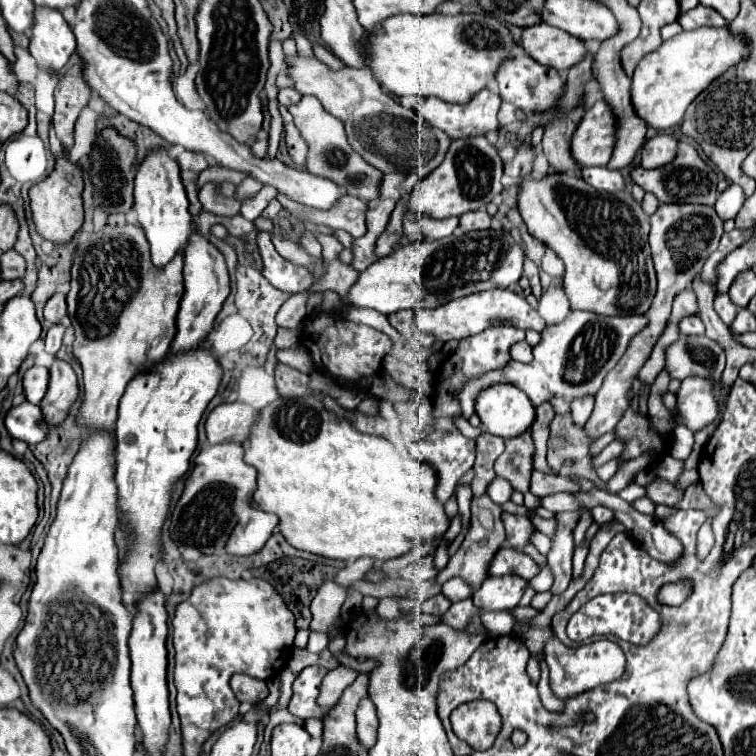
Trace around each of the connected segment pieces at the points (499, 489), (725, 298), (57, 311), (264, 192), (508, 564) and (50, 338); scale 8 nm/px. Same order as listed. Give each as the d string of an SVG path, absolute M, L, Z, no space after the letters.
M501 477L493 479L493 483L487 487L487 495L489 495L491 501L497 503L497 505L507 503L507 501L511 499L511 493L513 493L513 489L511 489L509 481L507 481L507 479L501 479Z
M717 295L715 297L715 311L721 317L721 321L729 327L737 315L737 307L731 303L729 295Z
M55 293L55 295L47 301L43 315L45 315L45 319L47 319L49 323L59 323L59 321L67 315L65 295L63 295L63 293Z
M263 185L257 195L247 197L247 199L241 201L241 215L249 221L255 221L273 197L277 197L277 189L269 187L269 185Z
M509 545L501 547L495 555L495 559L491 561L489 567L489 575L505 575L505 573L515 573L523 579L533 579L539 573L539 565L523 551L513 549Z
M53 325L47 335L45 335L45 351L55 355L61 347L61 339L63 339L63 333L65 333L65 327L63 325Z

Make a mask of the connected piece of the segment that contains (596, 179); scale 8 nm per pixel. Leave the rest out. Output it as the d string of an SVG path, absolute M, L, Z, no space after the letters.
M585 167L583 169L583 179L595 187L597 191L607 191L607 193L617 193L625 191L625 181L619 171L611 171L607 167Z

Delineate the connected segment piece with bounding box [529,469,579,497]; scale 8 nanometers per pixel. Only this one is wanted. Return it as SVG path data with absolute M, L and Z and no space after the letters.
M533 471L531 475L531 485L529 491L537 497L547 495L547 493L559 493L559 491L579 491L577 485L571 481L565 481L565 477L555 477L555 475L545 475L541 471Z

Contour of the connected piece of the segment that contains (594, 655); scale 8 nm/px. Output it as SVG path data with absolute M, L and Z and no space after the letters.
M553 634L545 643L543 653L545 653L547 667L549 667L551 689L559 699L569 699L573 695L579 695L581 691L611 683L611 681L619 679L625 671L625 655L623 655L621 647L616 642L606 638L577 648L570 648L565 647Z

